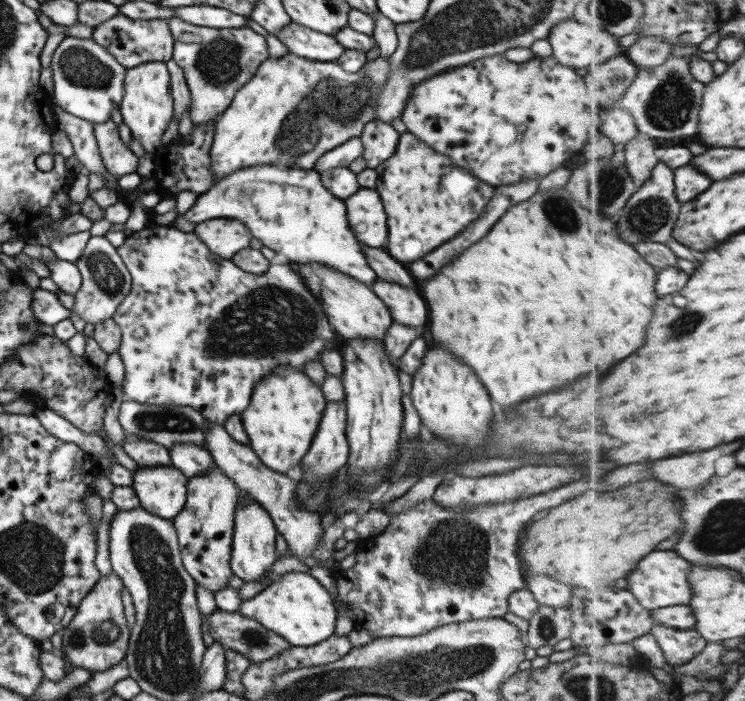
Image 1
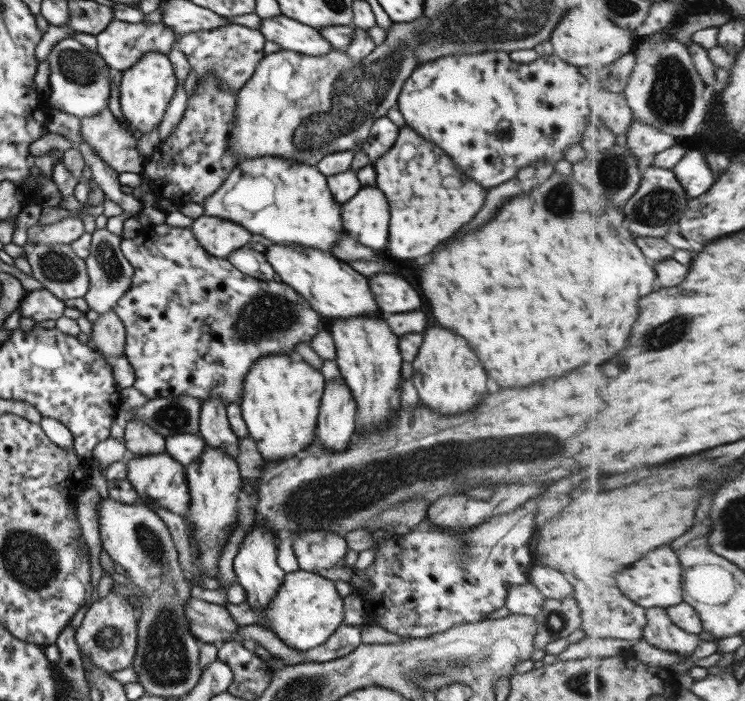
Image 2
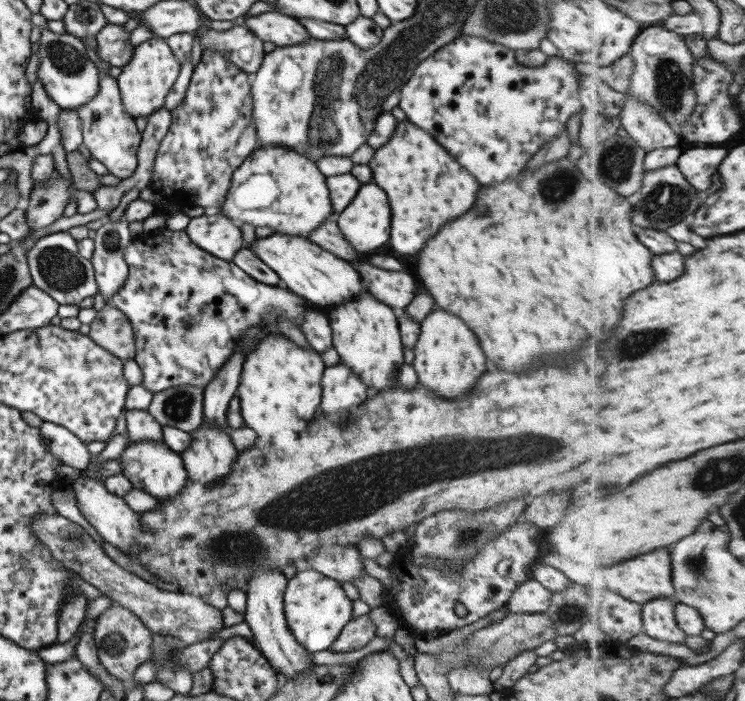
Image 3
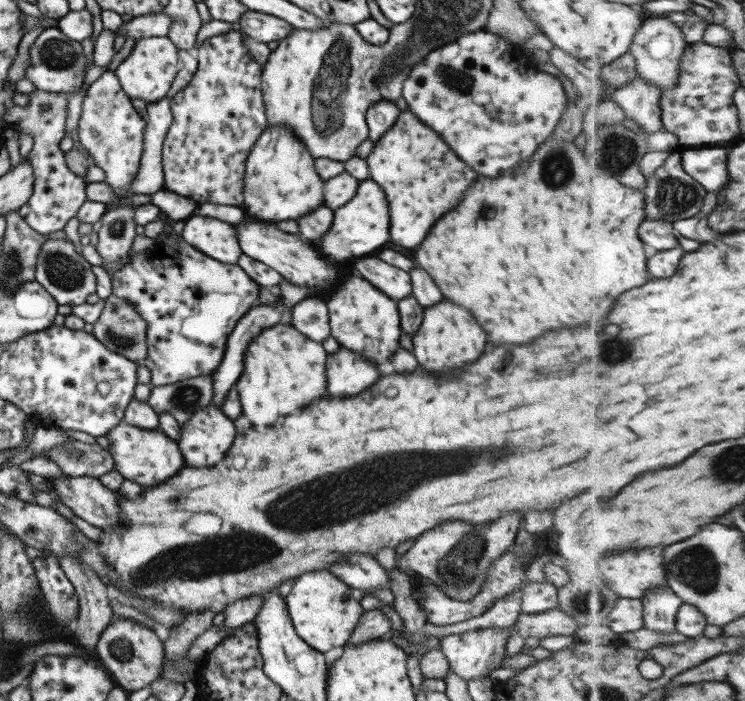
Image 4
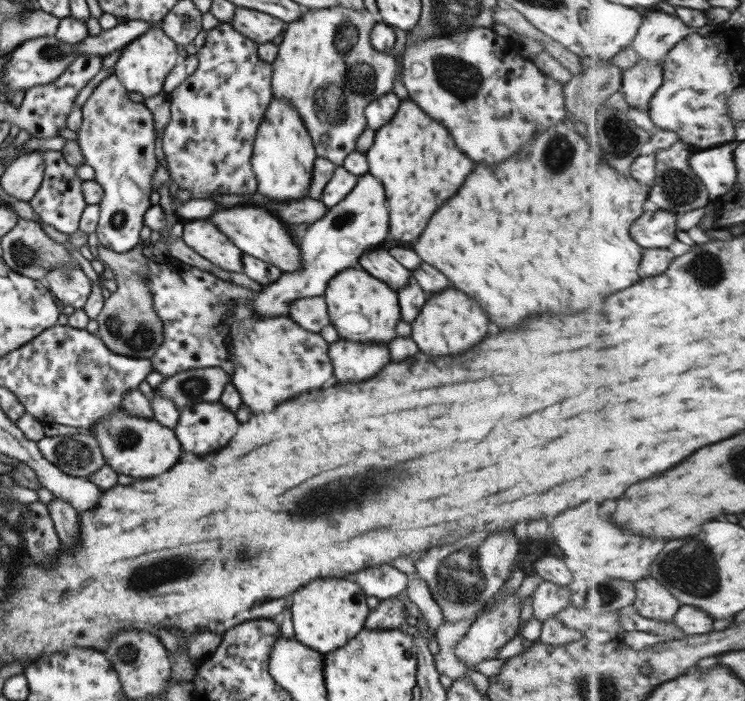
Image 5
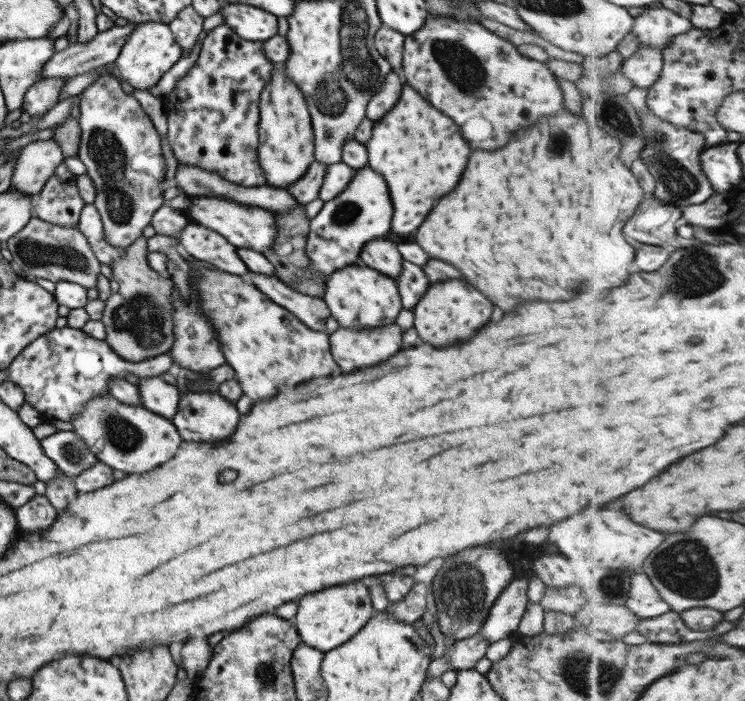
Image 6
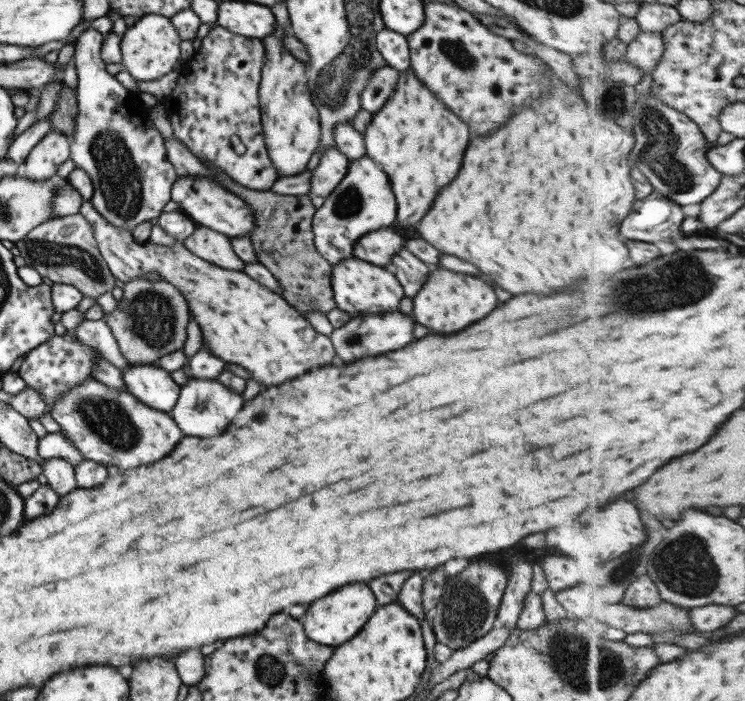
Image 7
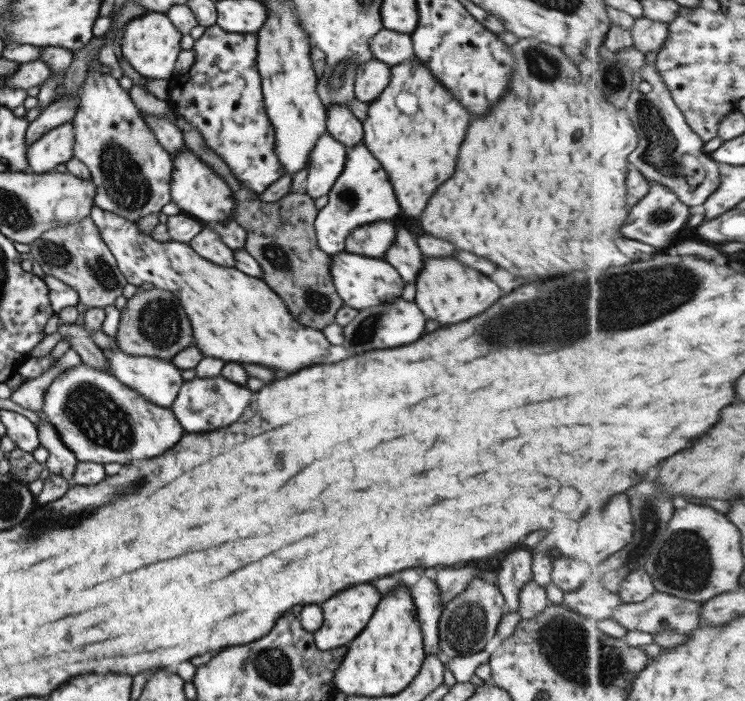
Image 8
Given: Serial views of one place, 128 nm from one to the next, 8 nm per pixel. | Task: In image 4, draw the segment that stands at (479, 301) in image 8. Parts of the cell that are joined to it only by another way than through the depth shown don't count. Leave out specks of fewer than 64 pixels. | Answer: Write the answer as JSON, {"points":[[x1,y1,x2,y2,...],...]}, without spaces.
{"points":[[439,302,431,308,422,309,422,318,415,334,412,336,412,352,419,366,429,374,451,374,465,364,475,362,485,350,485,334,475,324,473,318,455,304]]}

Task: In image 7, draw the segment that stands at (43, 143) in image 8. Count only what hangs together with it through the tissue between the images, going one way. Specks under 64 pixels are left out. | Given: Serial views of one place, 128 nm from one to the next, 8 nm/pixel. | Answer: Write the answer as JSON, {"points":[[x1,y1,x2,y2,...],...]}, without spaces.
{"points":[[52,131,41,137,31,148,23,163,23,178,45,180,55,178,59,164,69,157,71,140,59,132]]}

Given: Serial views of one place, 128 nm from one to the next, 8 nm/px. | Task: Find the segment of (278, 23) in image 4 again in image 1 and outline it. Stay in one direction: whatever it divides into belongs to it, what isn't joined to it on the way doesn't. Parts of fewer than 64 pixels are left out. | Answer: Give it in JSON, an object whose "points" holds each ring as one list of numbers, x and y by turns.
{"points":[[294,22,283,26,279,32,275,32,275,36,286,46,289,53,315,62,336,61,345,49,337,43,333,35,315,32]]}

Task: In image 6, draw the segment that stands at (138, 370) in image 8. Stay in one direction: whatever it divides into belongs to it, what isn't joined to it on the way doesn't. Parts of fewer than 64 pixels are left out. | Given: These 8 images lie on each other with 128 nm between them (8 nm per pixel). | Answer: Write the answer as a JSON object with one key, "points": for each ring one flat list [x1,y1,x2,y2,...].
{"points":[[161,376,135,379,132,381,139,389,141,406,170,420,177,410,179,392,175,386,165,382]]}

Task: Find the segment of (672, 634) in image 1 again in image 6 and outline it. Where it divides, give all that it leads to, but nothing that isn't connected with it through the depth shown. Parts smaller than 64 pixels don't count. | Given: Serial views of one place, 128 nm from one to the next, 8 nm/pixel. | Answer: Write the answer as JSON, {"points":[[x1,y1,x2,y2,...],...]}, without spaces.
{"points":[[646,573,633,575,626,606,643,619,663,616,672,611,672,606,662,598,652,578]]}

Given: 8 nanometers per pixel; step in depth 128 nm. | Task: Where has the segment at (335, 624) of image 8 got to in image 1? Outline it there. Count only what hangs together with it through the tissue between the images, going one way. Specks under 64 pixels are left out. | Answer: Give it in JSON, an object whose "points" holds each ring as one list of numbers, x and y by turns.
{"points":[[303,572,283,574,253,598,243,600,239,614,257,621,262,627,283,637,293,647,320,643,333,635,335,630,336,610,329,592,315,578]]}

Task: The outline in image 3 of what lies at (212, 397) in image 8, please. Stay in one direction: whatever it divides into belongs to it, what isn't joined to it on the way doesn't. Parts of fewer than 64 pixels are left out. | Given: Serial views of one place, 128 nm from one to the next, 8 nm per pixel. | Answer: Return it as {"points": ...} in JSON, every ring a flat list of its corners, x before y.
{"points":[[202,422,195,431,189,432,189,444,179,456,182,458,187,478,211,486,231,472,237,450,231,446,227,429]]}

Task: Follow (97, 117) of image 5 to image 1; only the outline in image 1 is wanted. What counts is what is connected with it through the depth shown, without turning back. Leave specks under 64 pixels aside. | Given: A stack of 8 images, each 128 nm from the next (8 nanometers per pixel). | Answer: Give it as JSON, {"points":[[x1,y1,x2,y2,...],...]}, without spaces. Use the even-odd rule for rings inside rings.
{"points":[[111,120,100,124,92,124,93,137,101,156,103,166,115,178,135,173,138,158,118,136,118,128],[104,235,90,236,81,256,75,259,74,264,81,274,81,285,73,294,73,307,70,312,77,314,83,322,93,325,112,318,117,305,127,296,131,286,131,276,125,264,121,262,116,249,105,239]]}

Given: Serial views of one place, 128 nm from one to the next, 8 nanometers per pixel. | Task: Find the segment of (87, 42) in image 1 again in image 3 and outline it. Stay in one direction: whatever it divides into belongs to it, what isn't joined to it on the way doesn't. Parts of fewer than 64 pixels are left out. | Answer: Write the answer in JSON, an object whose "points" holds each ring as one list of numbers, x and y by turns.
{"points":[[47,27,41,29,34,51,39,57,37,78,42,83,48,98,59,108,75,111,90,102,99,91,98,70,85,54,85,47,79,38,69,33,57,34]]}

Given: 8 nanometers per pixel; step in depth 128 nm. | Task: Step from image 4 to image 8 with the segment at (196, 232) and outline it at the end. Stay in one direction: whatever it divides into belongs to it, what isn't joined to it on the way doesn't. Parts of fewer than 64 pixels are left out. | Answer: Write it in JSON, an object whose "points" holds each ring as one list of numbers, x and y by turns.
{"points":[[203,225,202,229,189,240,188,245,201,258,217,266,231,268,235,264,233,251,221,242,219,235,209,226]]}

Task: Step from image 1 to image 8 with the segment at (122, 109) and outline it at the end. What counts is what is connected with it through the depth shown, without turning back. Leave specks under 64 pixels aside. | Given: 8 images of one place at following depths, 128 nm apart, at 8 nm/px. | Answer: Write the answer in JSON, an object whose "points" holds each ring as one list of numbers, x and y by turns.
{"points":[[148,11,133,20,129,20,122,28,119,39,121,56,129,67,144,79,164,80,174,74,174,66,179,54,179,40,182,34,171,24,167,15]]}

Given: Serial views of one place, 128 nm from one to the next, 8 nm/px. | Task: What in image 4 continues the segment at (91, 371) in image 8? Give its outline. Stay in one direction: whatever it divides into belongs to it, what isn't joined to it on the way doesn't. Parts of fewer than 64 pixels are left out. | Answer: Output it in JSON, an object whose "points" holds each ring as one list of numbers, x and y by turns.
{"points":[[120,422,115,424,109,432,105,432,105,436,108,439,107,451,113,459,113,468,125,480,131,480,141,486,157,486,173,478,183,466,184,458,176,441,167,438,159,429,141,430]]}

